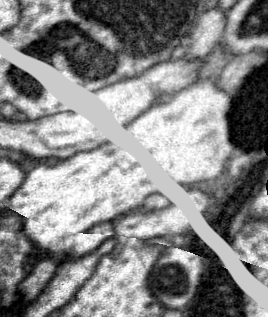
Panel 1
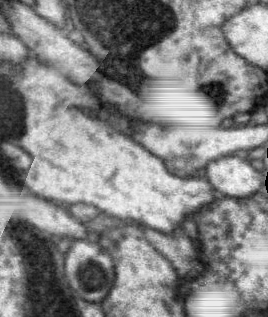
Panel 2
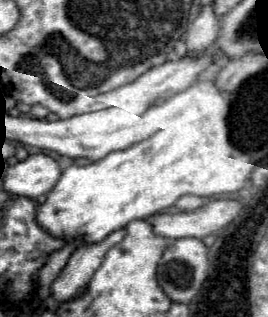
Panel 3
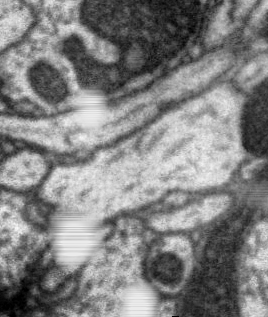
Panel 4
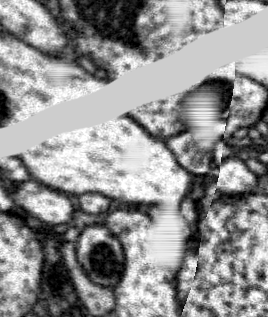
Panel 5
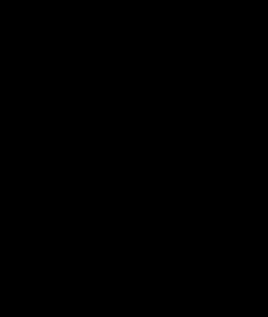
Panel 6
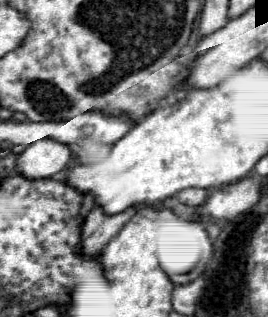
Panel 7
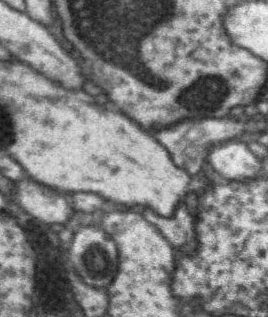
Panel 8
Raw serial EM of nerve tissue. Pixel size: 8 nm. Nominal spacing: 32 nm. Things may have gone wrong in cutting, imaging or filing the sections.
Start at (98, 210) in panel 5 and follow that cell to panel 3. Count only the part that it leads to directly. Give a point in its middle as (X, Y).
(187, 203)

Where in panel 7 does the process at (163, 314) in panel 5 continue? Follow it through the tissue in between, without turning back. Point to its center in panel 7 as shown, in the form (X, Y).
(135, 293)

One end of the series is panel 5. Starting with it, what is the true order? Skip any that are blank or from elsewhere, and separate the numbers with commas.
5, 8, 7, 2, 4, 3, 1

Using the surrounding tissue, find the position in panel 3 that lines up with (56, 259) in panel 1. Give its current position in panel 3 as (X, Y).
(66, 249)

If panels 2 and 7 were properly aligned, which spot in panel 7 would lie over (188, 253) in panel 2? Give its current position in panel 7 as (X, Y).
(86, 237)

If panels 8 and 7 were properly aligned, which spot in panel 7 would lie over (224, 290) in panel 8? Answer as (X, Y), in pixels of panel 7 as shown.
(56, 285)

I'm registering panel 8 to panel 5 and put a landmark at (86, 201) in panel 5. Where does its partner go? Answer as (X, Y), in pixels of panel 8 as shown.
(79, 200)

